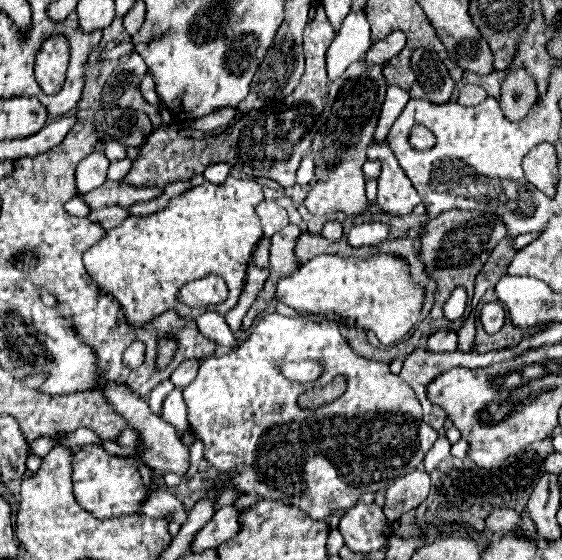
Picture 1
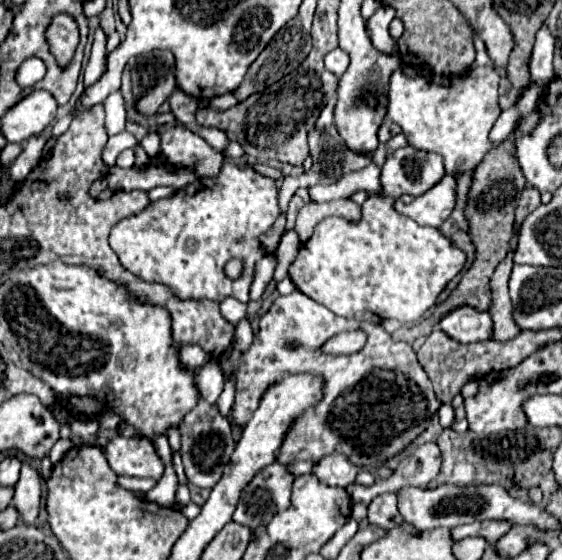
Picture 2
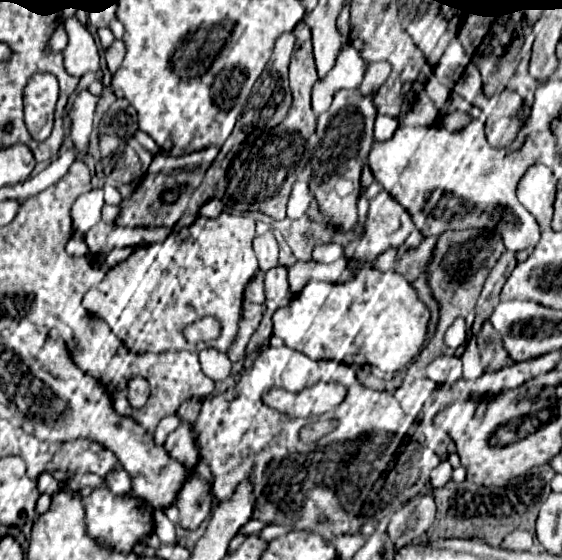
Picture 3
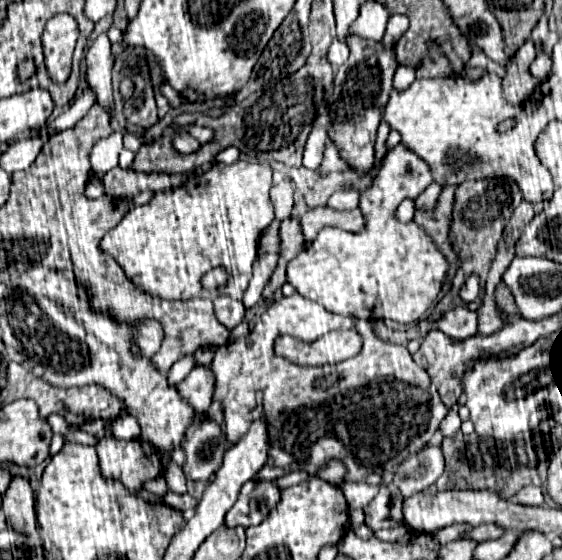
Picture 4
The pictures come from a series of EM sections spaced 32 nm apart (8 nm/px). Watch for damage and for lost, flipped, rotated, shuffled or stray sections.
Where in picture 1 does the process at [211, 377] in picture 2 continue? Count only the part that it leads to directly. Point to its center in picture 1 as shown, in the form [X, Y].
[174, 410]

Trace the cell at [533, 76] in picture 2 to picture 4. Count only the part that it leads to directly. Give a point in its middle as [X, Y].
[542, 68]

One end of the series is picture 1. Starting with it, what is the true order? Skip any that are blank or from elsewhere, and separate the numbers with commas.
1, 3, 4, 2

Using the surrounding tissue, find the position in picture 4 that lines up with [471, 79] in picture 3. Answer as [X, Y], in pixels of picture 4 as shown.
[490, 33]

